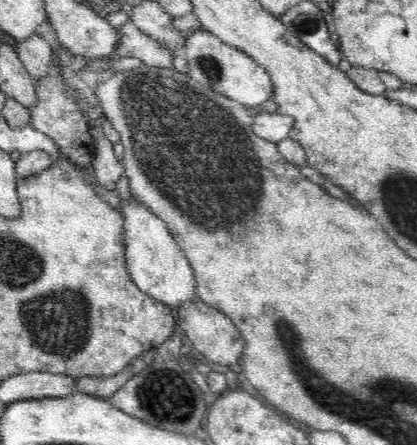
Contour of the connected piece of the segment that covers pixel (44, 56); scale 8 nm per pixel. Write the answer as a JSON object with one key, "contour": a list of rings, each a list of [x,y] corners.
{"contour":[[[34,33],[26,42],[17,44],[16,49],[23,65],[35,82],[46,78],[50,70],[52,51],[44,38]]]}

